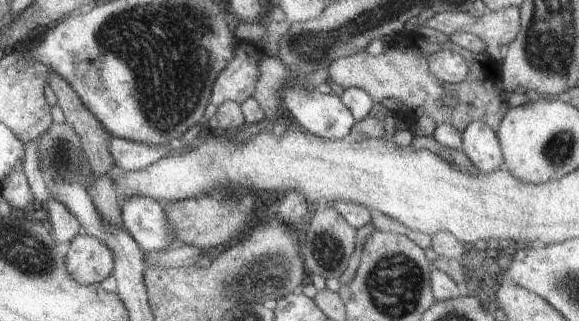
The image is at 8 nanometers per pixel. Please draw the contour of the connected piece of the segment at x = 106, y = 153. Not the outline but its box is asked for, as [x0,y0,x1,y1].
[49,71,114,178]

